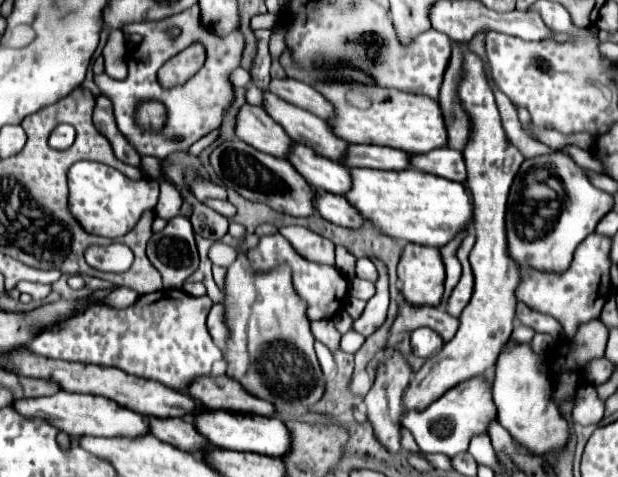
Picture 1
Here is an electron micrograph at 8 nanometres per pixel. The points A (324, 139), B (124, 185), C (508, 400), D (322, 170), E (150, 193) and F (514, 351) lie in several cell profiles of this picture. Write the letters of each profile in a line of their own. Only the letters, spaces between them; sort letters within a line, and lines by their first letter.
A
B E
C F
D

